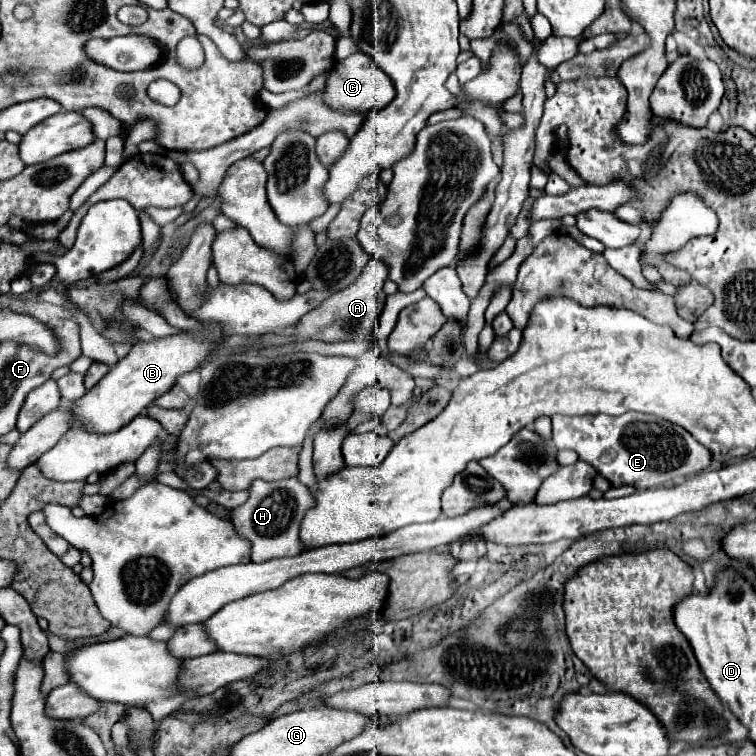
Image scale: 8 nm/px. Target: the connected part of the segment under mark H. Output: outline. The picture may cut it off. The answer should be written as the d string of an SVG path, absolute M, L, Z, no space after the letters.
M297 477L281 481L255 479L249 487L249 499L243 505L231 509L231 521L237 527L237 531L251 541L253 561L289 557L299 555L303 551L303 545L299 541L299 523L311 505L313 497Z

